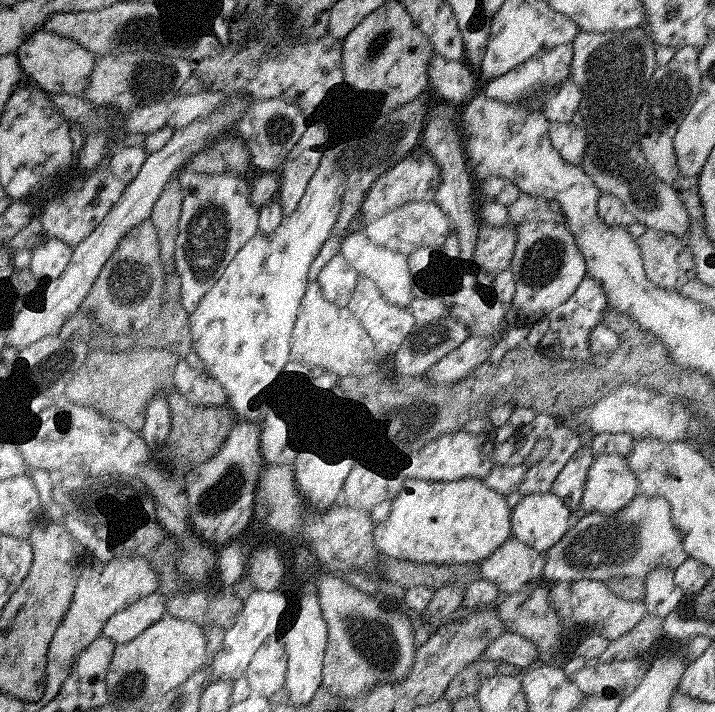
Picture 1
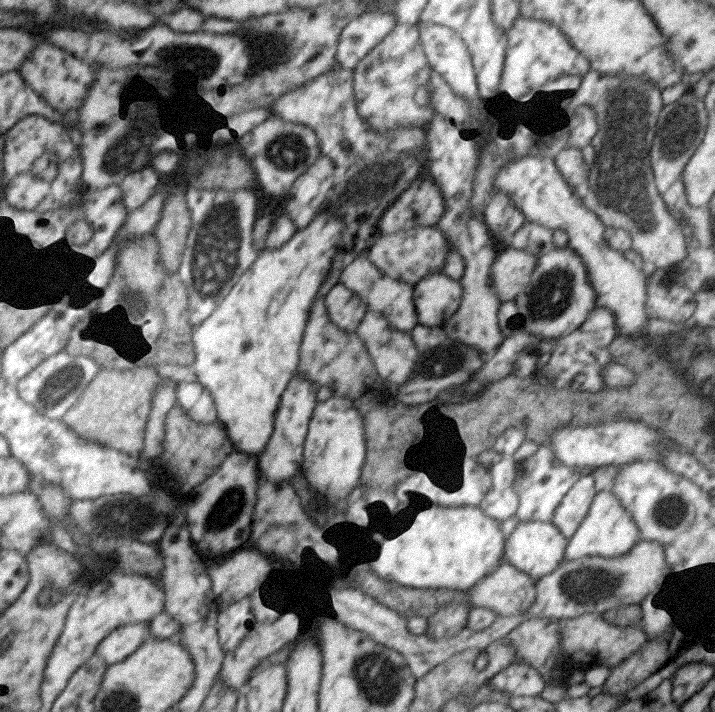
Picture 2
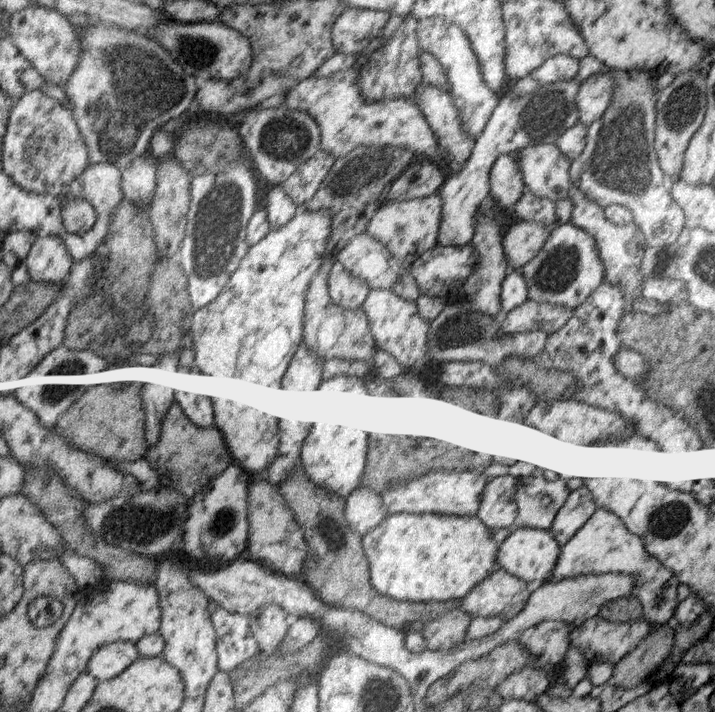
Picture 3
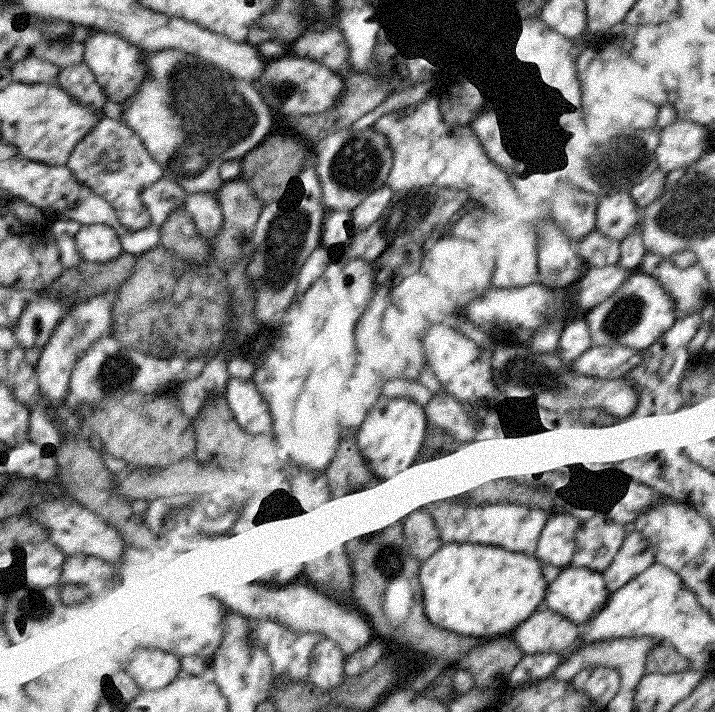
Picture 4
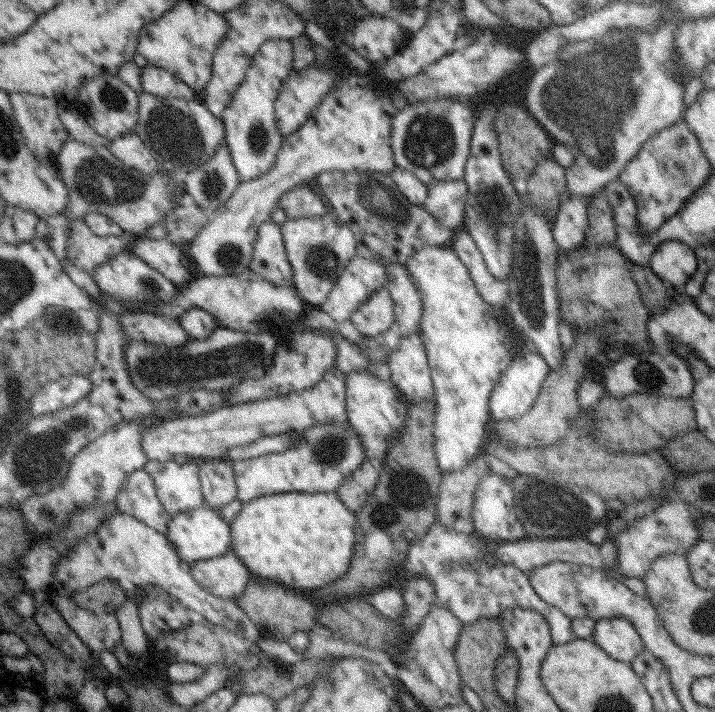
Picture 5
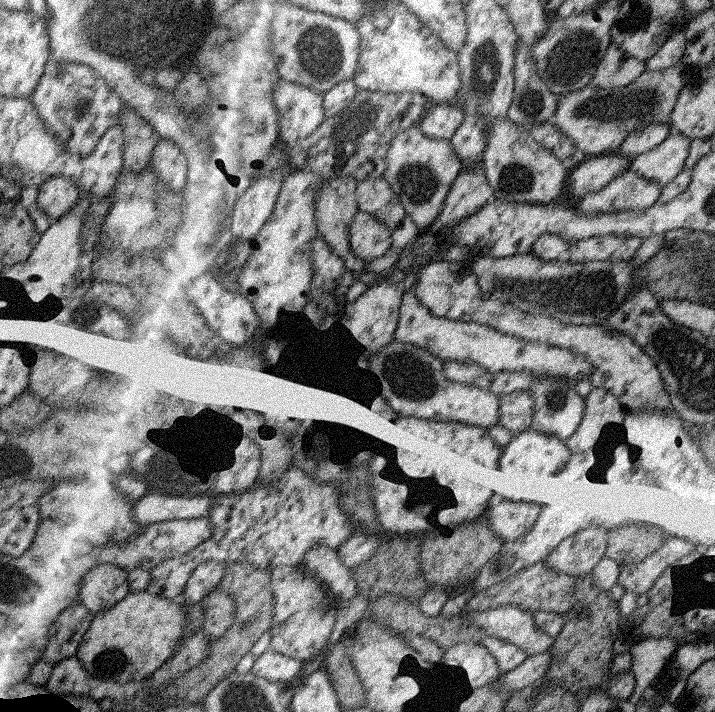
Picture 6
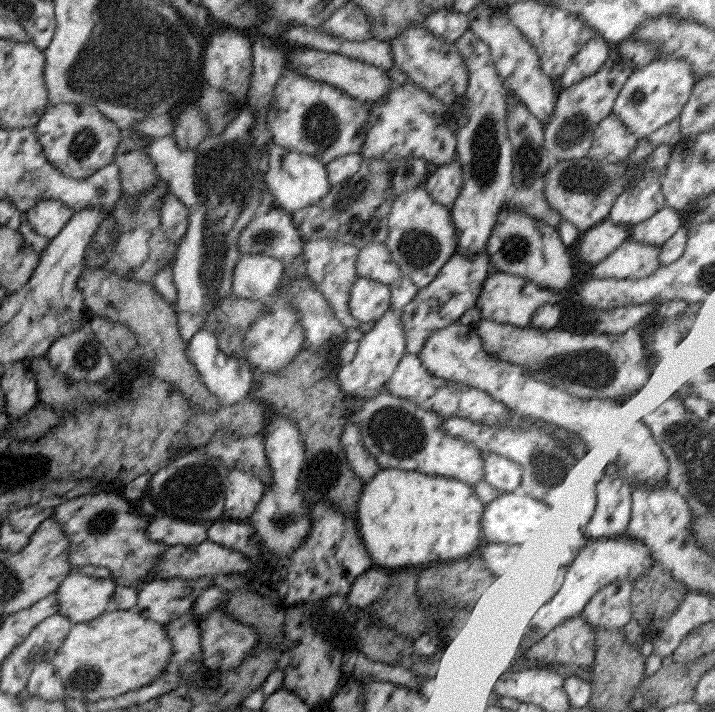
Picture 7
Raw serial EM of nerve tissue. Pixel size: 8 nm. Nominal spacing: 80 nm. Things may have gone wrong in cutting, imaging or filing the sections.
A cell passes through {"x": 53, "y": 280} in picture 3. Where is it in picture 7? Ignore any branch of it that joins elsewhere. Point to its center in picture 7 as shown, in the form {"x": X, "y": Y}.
{"x": 48, "y": 218}

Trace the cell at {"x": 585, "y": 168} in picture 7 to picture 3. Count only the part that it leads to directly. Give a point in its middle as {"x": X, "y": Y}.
{"x": 624, "y": 171}

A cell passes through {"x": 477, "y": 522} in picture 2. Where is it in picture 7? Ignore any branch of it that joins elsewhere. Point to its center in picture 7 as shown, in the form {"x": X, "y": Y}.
{"x": 405, "y": 520}

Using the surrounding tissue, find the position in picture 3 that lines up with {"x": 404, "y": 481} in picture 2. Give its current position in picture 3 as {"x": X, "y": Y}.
{"x": 403, "y": 495}

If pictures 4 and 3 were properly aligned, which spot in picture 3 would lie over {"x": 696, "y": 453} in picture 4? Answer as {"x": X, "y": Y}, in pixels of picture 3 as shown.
{"x": 630, "y": 371}

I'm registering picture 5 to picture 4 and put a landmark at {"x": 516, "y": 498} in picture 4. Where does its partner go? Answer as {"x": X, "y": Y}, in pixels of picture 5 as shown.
{"x": 261, "y": 447}

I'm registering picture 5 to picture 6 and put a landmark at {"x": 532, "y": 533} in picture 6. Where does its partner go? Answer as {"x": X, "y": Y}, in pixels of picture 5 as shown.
{"x": 201, "y": 585}

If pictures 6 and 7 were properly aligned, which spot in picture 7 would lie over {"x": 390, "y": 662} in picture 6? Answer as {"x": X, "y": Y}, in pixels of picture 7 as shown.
{"x": 386, "y": 697}

